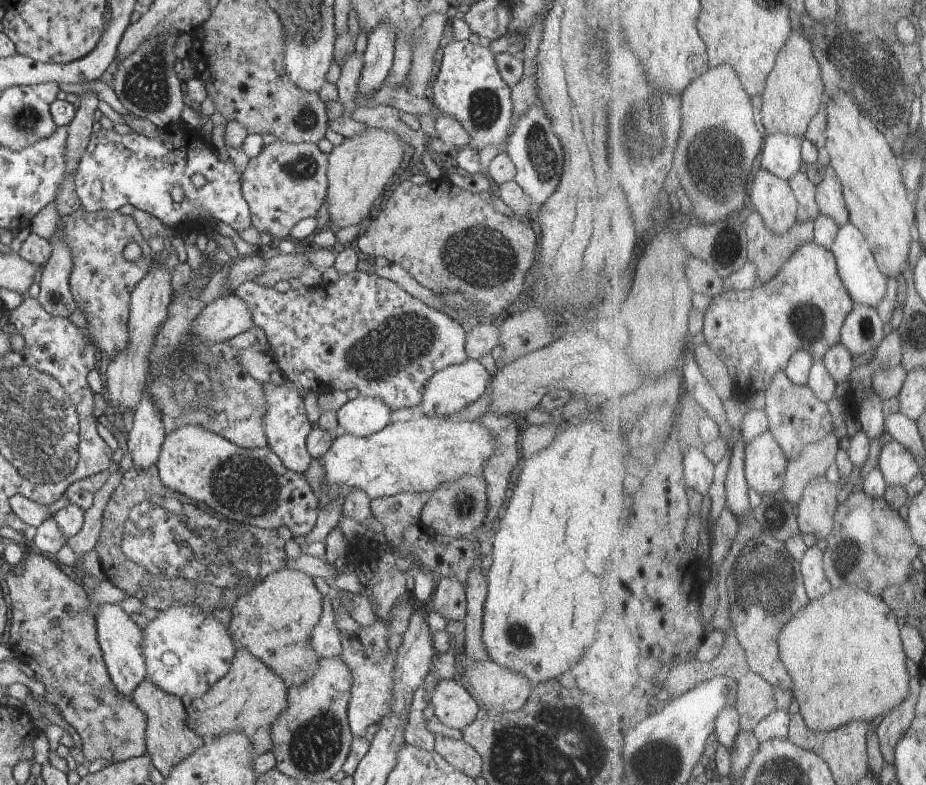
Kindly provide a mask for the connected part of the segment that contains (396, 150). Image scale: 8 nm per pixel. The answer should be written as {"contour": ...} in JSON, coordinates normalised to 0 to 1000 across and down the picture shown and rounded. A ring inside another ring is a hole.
{"contour":[[[394,161],[389,171],[381,176],[371,176],[367,186],[361,186],[360,195],[354,197],[354,247],[351,257],[354,257],[354,270],[356,271],[356,284],[353,287],[373,292],[378,287],[384,288],[393,280],[397,280],[398,271],[405,268],[410,252],[416,245],[417,234],[423,228],[428,217],[434,211],[436,200],[437,181],[424,167],[417,167],[404,161]]]}

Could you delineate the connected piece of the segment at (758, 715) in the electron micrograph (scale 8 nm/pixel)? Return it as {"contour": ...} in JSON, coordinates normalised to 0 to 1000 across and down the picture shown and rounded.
{"contour":[[[810,856],[799,868],[799,904],[802,929],[815,930],[827,915],[842,906],[838,874],[822,861]]]}

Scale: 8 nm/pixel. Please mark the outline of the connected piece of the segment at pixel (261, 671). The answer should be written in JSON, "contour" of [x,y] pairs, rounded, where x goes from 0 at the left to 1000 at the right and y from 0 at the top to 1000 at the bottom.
{"contour":[[[257,825],[246,859],[225,879],[218,889],[212,889],[203,899],[201,924],[212,935],[219,938],[239,938],[246,932],[266,935],[275,950],[275,963],[295,954],[293,940],[294,922],[307,910],[311,897],[312,876],[285,842],[272,836],[268,828]]]}

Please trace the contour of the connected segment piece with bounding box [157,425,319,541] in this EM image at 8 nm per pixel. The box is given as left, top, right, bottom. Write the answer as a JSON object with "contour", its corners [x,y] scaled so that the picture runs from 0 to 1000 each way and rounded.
{"contour":[[[198,541],[179,553],[173,571],[170,599],[173,613],[183,624],[212,641],[227,645],[234,655],[258,668],[265,666],[292,676],[309,670],[320,689],[328,689],[342,665],[344,641],[333,611],[327,603],[320,603],[307,594],[289,568],[263,572],[218,543]]]}

